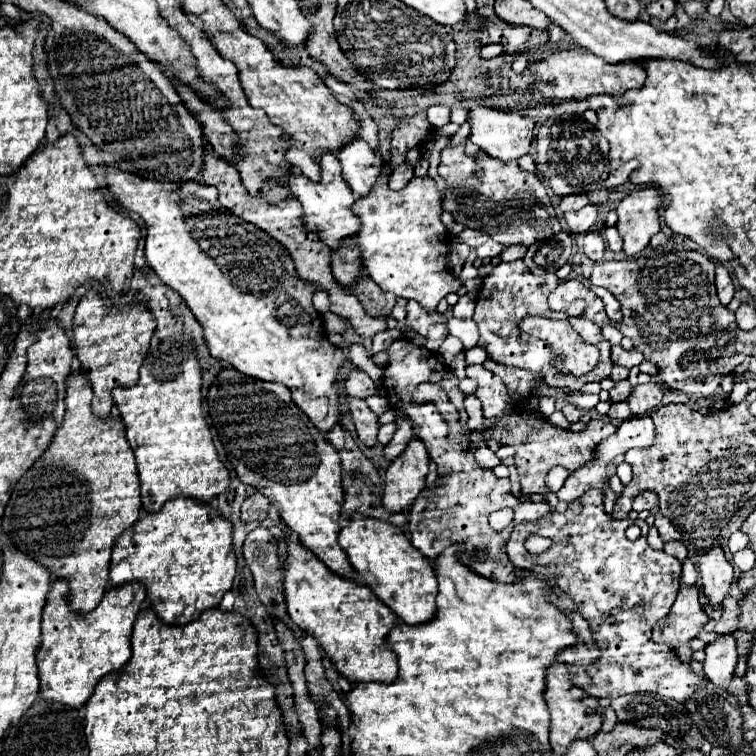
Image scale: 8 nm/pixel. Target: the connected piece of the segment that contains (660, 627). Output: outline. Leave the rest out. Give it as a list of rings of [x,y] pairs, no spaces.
[[[681,584],[669,616],[657,622],[653,630],[653,640],[657,644],[679,648],[681,644],[693,640],[707,622],[709,618],[699,604],[699,588]]]

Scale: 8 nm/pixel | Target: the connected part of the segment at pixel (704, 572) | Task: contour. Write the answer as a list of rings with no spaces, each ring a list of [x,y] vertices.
[[[713,546],[699,556],[699,574],[701,588],[709,604],[721,604],[725,596],[729,596],[729,586],[733,584],[733,566],[727,562],[719,546]]]

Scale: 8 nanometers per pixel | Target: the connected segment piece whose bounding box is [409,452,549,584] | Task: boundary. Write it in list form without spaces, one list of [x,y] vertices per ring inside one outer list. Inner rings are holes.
[[[447,452],[447,456],[443,456],[443,460],[435,460],[437,464],[451,464],[453,472],[451,474],[445,474],[445,476],[439,476],[439,480],[443,482],[435,482],[429,490],[429,496],[431,496],[431,502],[427,506],[427,494],[421,496],[421,510],[417,510],[417,502],[415,502],[415,512],[411,508],[409,512],[409,538],[413,542],[413,546],[417,550],[421,550],[429,560],[437,560],[441,556],[441,552],[451,546],[451,544],[465,544],[467,546],[467,552],[459,552],[459,562],[463,562],[467,568],[471,568],[475,574],[479,576],[485,576],[489,580],[499,580],[499,582],[505,582],[505,584],[511,584],[515,582],[515,568],[507,556],[507,540],[509,540],[509,534],[511,534],[511,528],[521,522],[521,520],[537,520],[539,516],[545,516],[549,512],[549,504],[547,502],[519,502],[511,494],[511,484],[508,478],[495,478],[495,474],[491,470],[485,470],[479,466],[473,454],[471,452]],[[515,507],[515,520],[509,528],[497,532],[497,530],[491,530],[489,524],[487,524],[487,516],[494,511],[498,511],[503,508]]]

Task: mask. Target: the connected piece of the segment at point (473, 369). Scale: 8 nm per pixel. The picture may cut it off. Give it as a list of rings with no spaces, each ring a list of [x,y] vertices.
[[[467,366],[467,376],[479,382],[477,398],[483,404],[485,418],[501,418],[511,412],[511,398],[507,388],[501,384],[499,376],[485,370],[483,366]]]

